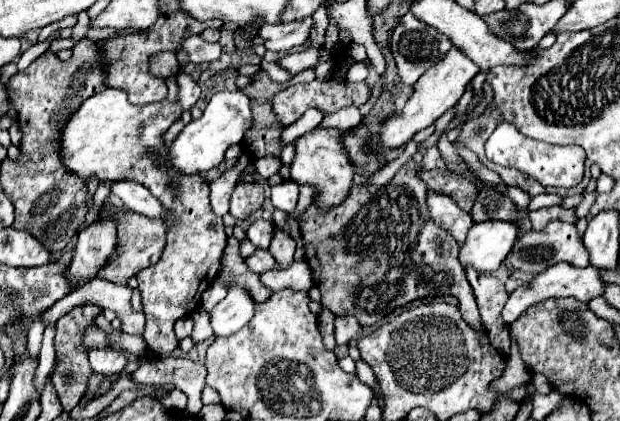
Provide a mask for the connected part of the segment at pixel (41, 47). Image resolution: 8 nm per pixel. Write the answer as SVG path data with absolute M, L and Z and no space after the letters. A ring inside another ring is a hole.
M43 42L43 44L35 44L35 46L31 46L25 54L23 54L23 58L19 58L19 68L21 70L25 70L37 56L41 56L43 52L47 52L49 50L49 42Z

